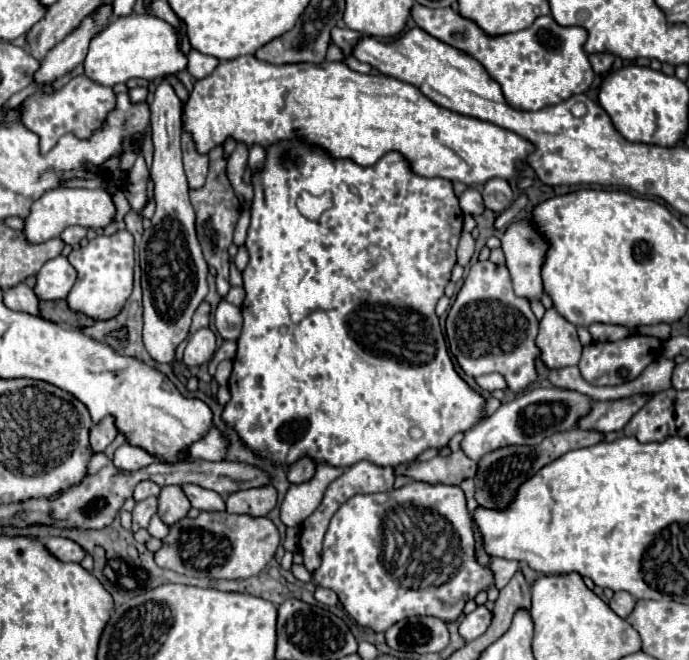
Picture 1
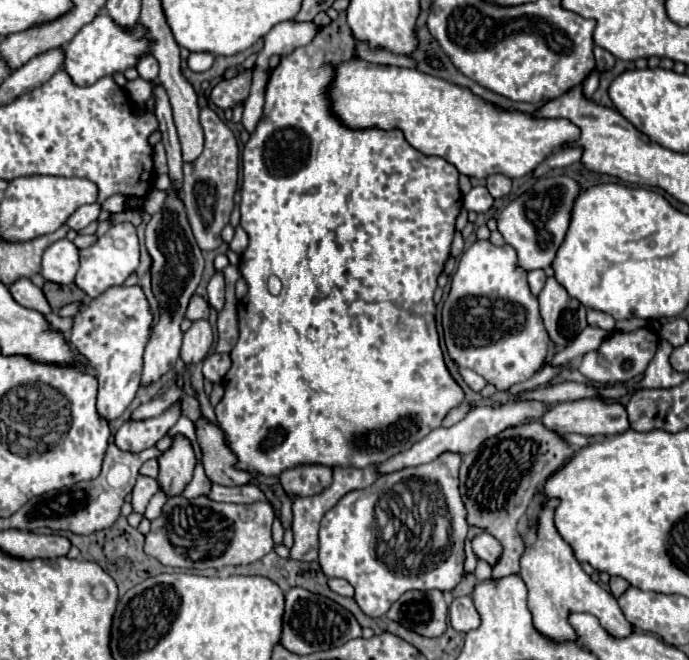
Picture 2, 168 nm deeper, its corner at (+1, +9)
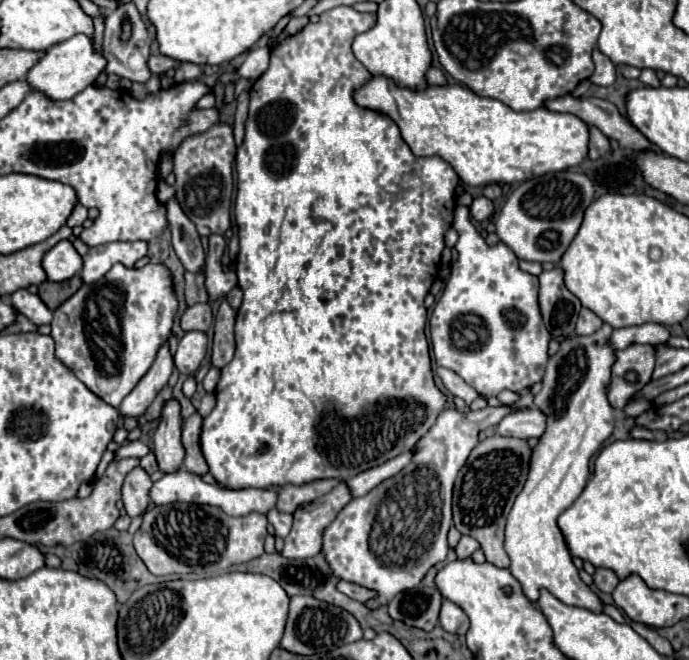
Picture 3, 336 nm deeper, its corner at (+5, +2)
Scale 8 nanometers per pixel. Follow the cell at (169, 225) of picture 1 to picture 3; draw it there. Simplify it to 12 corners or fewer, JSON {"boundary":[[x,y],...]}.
{"boundary":[[168,341],[122,401],[124,417],[142,417],[172,375]]}

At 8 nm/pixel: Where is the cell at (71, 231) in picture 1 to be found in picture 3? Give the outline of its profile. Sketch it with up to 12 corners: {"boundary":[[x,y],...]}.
{"boundary":[[76,205],[66,225],[78,227],[86,221],[88,209]]}

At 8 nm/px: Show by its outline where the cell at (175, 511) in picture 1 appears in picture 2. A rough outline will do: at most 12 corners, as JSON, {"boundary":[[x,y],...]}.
{"boundary":[[176,434],[162,452],[160,488],[182,494],[192,480],[196,454],[186,436]]}

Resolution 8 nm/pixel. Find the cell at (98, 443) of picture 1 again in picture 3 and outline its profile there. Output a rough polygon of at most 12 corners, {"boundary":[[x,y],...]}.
{"boundary":[[114,265],[52,319],[56,357],[120,407],[170,337],[164,265]]}

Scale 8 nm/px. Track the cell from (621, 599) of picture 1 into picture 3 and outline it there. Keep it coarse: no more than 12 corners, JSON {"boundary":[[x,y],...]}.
{"boundary":[[596,569],[594,583],[600,591],[612,593],[618,577],[610,569]]}

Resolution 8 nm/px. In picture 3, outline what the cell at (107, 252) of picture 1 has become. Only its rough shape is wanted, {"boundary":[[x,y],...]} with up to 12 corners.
{"boundary":[[144,241],[90,247],[82,281],[100,281],[116,263],[134,267],[148,251]]}

